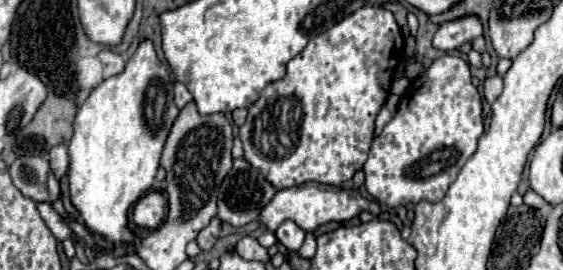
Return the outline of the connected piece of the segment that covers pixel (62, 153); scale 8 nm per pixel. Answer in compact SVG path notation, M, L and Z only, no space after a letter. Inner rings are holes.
M58 145L50 151L50 171L54 173L56 179L62 179L68 171L68 149L66 145Z

